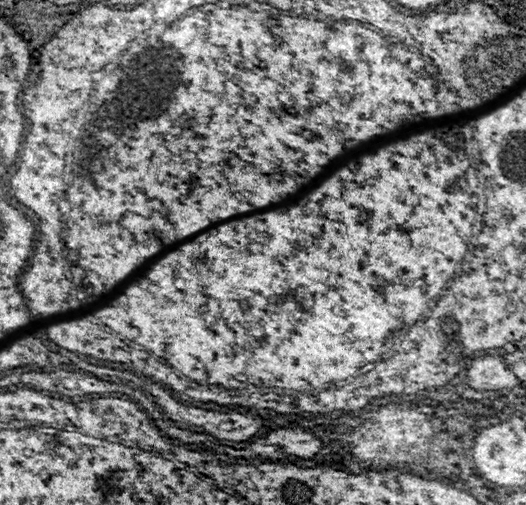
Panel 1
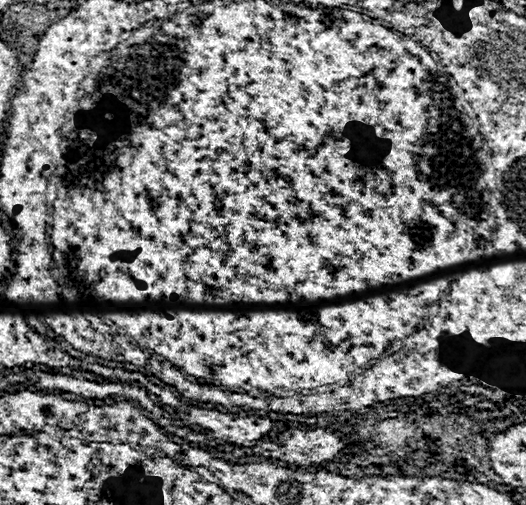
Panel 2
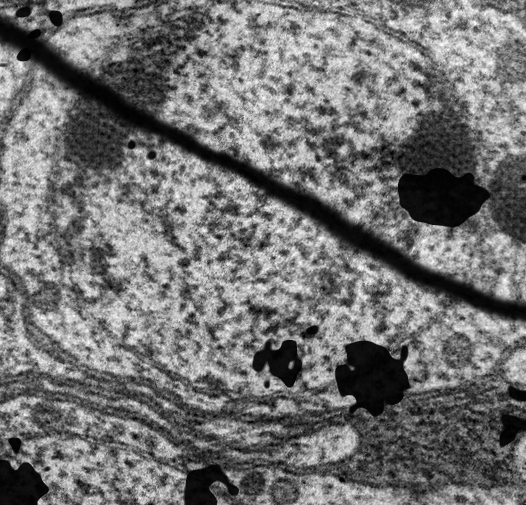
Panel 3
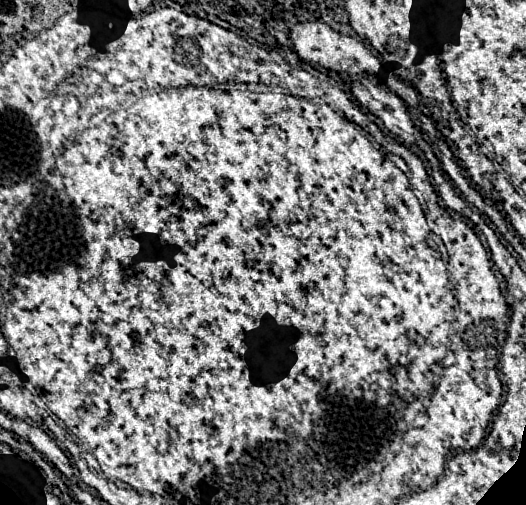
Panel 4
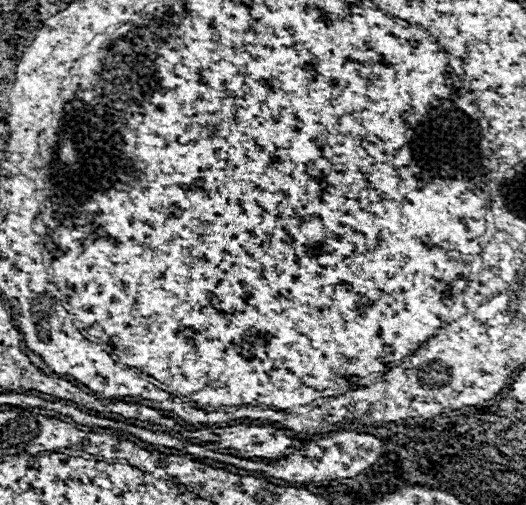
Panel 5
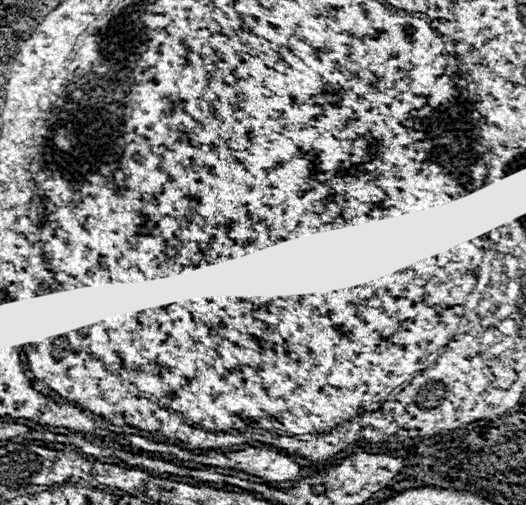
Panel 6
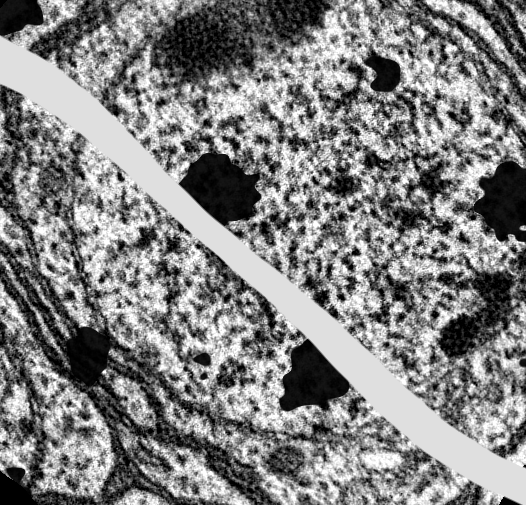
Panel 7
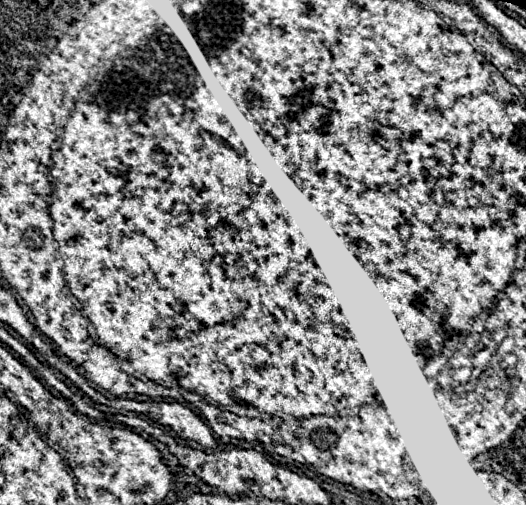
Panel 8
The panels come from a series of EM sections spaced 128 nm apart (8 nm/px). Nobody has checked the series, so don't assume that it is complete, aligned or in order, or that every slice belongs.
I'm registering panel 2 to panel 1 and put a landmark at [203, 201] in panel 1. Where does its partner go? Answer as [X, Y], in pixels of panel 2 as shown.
[200, 205]

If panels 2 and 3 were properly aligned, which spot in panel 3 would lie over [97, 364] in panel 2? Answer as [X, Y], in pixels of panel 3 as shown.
[103, 372]

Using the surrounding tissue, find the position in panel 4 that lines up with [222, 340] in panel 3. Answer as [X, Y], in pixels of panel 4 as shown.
[358, 199]

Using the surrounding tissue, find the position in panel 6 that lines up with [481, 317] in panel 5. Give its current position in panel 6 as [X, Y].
[486, 333]

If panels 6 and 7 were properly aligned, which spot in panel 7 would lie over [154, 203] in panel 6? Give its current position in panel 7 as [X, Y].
[216, 147]

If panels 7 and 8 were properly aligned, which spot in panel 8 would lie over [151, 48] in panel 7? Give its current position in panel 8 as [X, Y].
[78, 115]

